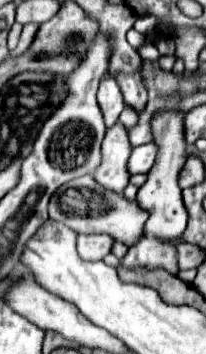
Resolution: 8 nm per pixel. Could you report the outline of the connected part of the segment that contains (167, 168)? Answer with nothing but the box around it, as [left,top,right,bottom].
[138,112,186,240]

